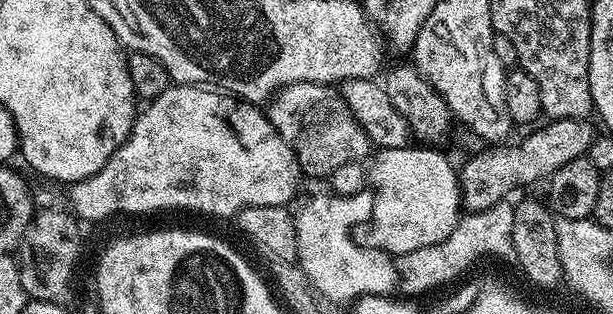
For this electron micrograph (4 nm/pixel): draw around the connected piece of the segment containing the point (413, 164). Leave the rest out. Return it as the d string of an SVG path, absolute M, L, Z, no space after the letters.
M408 144L388 150L380 149L370 159L371 171L368 172L367 178L375 185L375 207L371 210L371 223L364 230L354 231L353 237L356 242L398 256L405 252L414 252L417 248L429 248L431 244L445 240L445 236L453 232L461 217L459 175L456 167L451 167L450 160L442 154L443 152L442 149L428 148L423 144Z

